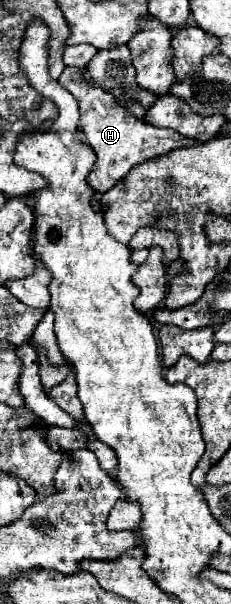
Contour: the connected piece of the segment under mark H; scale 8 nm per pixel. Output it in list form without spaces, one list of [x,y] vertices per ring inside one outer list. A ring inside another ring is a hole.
[[[66,67],[58,79],[58,83],[68,89],[76,101],[78,101],[78,109],[80,109],[80,119],[78,119],[78,127],[84,133],[84,141],[92,147],[92,151],[96,153],[96,161],[92,165],[92,171],[88,173],[86,181],[88,185],[98,191],[98,193],[106,193],[112,185],[116,185],[134,165],[144,163],[146,159],[154,159],[160,157],[172,149],[178,147],[188,147],[188,145],[196,145],[198,141],[182,137],[180,133],[172,131],[172,129],[160,129],[154,127],[150,123],[142,123],[136,117],[128,115],[128,111],[124,111],[124,107],[120,107],[116,103],[116,99],[112,97],[112,93],[104,91],[98,85],[92,85],[92,77],[88,75],[86,69],[74,69],[74,67]]]

